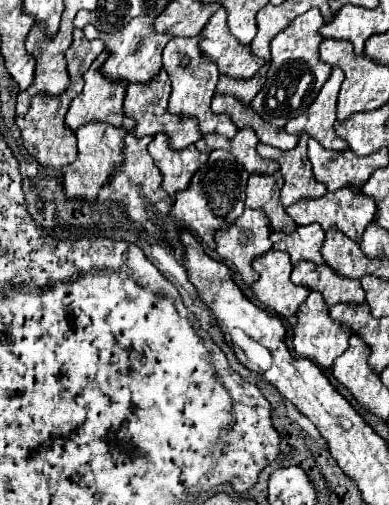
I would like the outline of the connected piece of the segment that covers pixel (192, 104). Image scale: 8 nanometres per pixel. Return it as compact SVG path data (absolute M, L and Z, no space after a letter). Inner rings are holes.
M174 37L166 45L166 49L162 53L162 59L164 59L164 69L168 71L170 81L172 81L170 111L174 115L182 115L182 117L196 117L198 123L200 123L202 135L206 135L206 133L222 133L222 135L232 139L236 135L236 131L238 131L234 121L228 115L220 117L220 115L212 113L212 109L210 109L210 101L212 101L212 95L214 95L220 73L218 73L216 63L210 57L206 57L206 55L202 57L200 37Z

